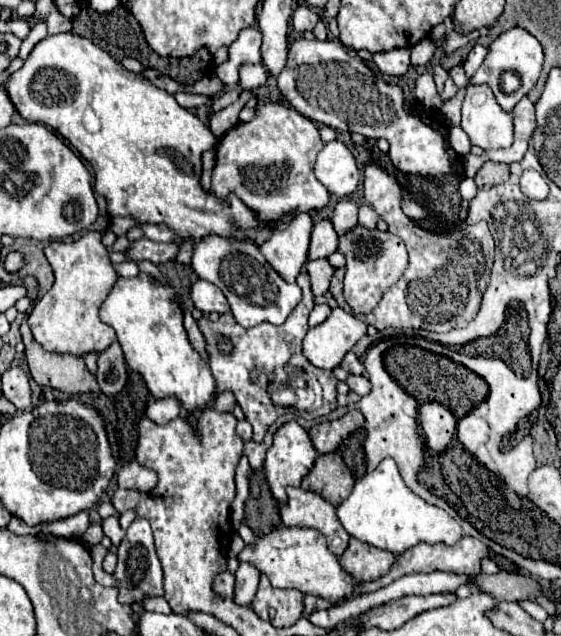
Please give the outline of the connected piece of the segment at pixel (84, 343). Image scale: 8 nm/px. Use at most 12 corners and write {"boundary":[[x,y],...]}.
{"boundary":[[101,232],[55,240],[55,284],[29,326],[45,350],[109,348],[99,306],[117,272]]}

